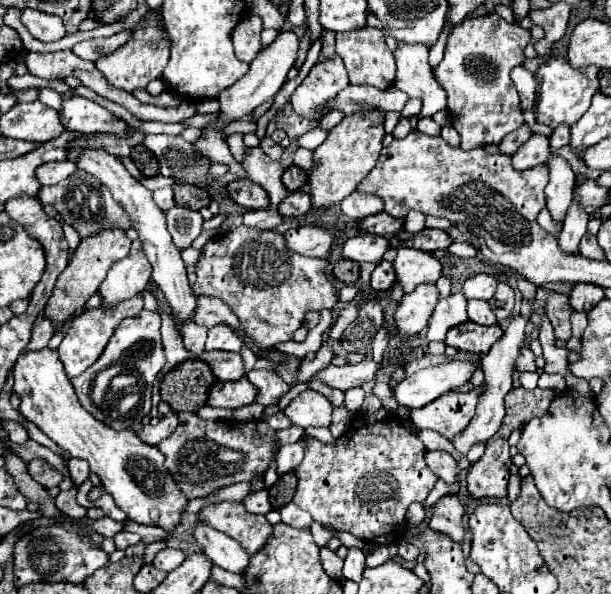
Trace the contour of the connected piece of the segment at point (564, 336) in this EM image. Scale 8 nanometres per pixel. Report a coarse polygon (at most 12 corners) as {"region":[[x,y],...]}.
{"region":[[567,294],[547,300],[547,316],[557,340],[571,338]]}

